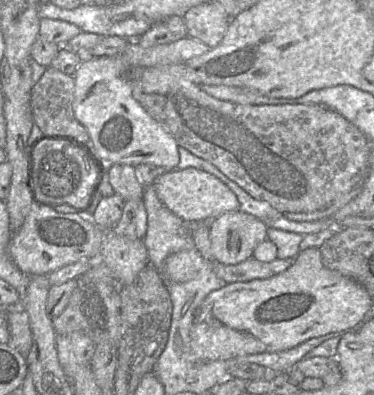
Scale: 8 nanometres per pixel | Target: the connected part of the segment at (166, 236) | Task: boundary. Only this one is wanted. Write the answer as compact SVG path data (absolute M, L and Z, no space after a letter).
M153 185L145 187L143 201L147 213L147 231L142 241L149 264L161 274L168 256L196 248L187 224L159 200Z

